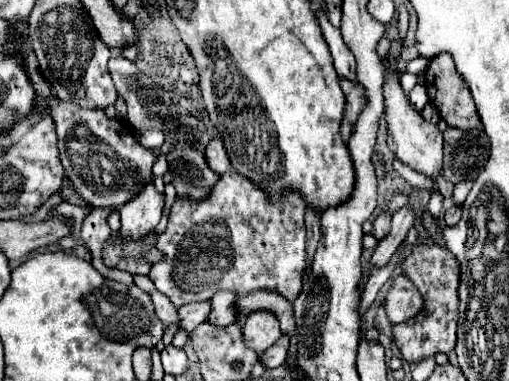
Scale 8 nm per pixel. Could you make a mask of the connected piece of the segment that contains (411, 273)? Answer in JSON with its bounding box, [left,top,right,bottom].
[392,244,458,362]

